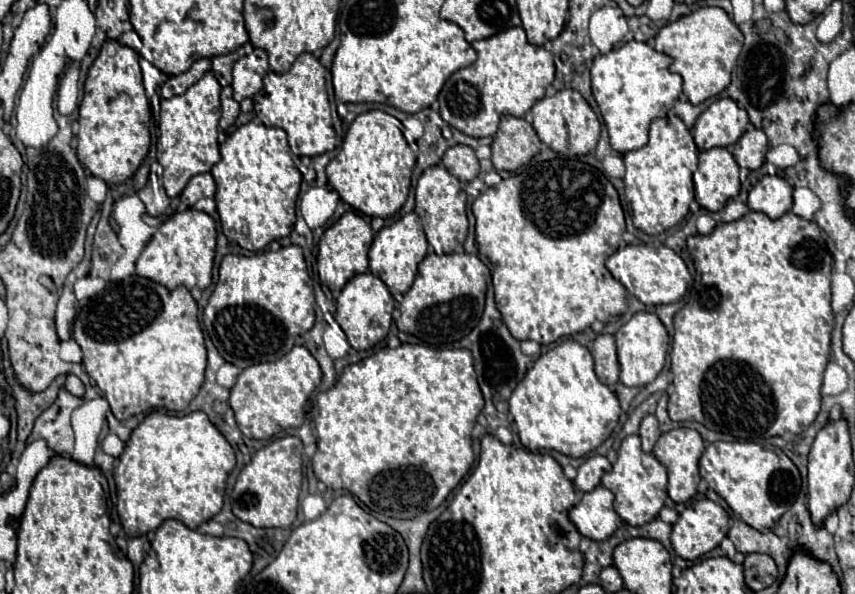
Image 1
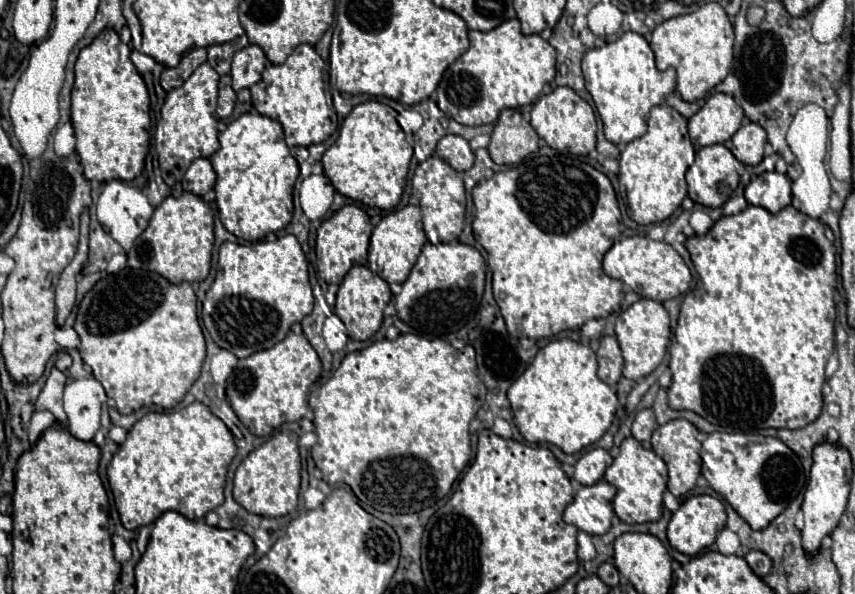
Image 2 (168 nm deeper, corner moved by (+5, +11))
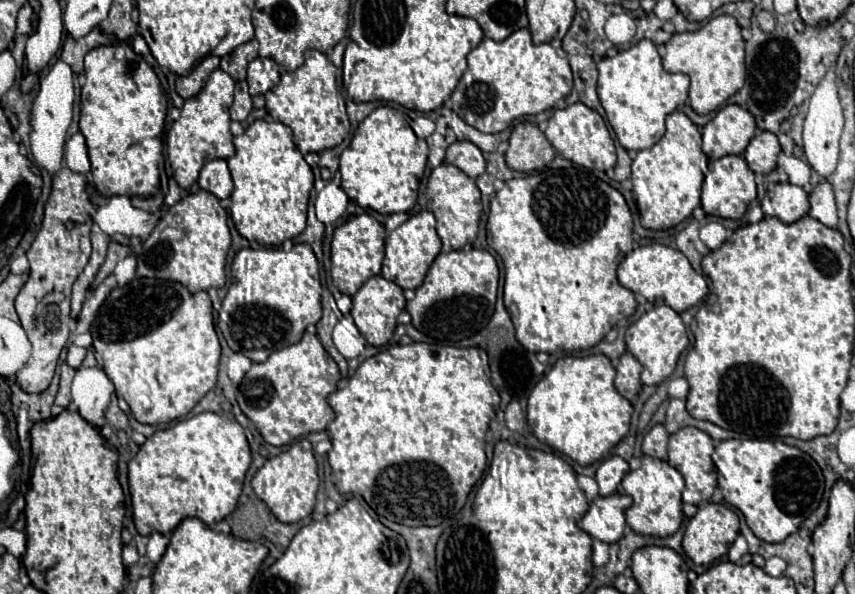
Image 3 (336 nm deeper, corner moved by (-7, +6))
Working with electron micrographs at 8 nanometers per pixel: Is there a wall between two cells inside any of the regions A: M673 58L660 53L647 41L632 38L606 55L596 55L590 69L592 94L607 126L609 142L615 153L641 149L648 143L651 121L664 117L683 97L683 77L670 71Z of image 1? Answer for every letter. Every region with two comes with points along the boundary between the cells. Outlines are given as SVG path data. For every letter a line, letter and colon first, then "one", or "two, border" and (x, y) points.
A: one

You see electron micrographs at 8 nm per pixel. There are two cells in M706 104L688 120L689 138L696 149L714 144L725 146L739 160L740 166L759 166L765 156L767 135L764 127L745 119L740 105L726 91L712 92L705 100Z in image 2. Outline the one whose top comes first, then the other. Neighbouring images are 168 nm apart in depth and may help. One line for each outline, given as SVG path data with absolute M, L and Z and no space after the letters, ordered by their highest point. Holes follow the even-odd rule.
M726 91L712 92L706 104L688 120L689 138L696 149L725 144L745 121L745 114L732 95Z
M745 120L725 146L739 160L740 166L759 166L765 156L767 135L764 127Z

